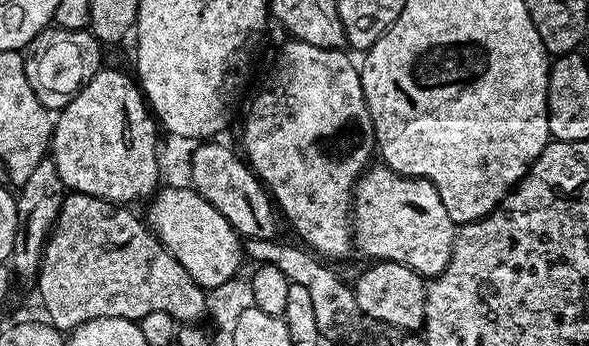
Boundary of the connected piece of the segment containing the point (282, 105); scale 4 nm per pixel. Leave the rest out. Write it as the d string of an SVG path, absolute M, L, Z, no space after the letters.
M296 38L290 42L280 49L271 67L271 76L264 81L263 88L251 103L247 124L243 127L243 143L247 146L245 159L273 196L282 218L284 215L300 235L298 238L312 252L339 259L353 251L355 183L376 154L375 130L365 105L359 67L351 64L346 55L348 52L334 47L318 47Z

